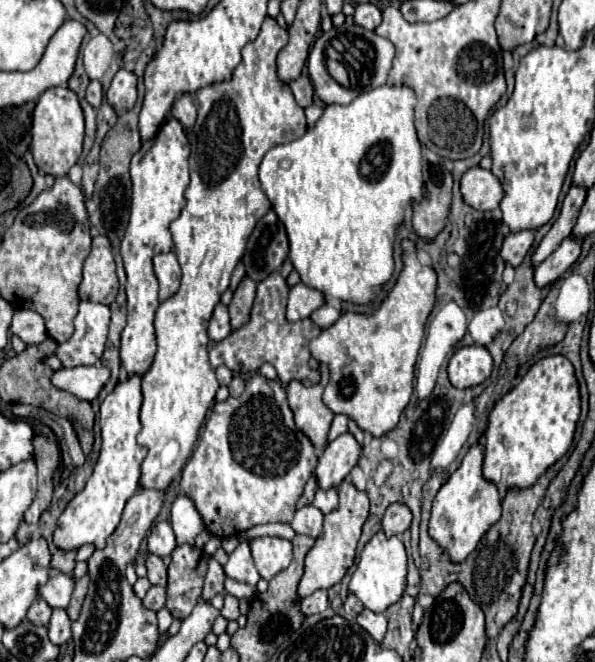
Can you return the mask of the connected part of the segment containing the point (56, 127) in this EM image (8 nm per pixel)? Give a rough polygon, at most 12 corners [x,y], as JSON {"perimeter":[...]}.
{"perimeter":[[74,91],[42,93],[30,150],[40,173],[78,161],[84,115]]}

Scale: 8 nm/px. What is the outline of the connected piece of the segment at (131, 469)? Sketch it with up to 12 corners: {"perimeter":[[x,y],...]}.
{"perimeter":[[140,377],[102,401],[102,449],[54,545],[104,549],[138,491]]}

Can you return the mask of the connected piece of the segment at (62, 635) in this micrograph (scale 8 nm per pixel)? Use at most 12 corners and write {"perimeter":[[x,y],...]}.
{"perimeter":[[54,609],[48,637],[64,645],[72,637],[70,619],[64,609]]}

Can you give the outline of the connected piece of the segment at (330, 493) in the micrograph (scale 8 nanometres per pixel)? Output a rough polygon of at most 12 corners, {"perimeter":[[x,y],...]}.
{"perimeter":[[336,489],[316,491],[314,503],[324,515],[338,507]]}

